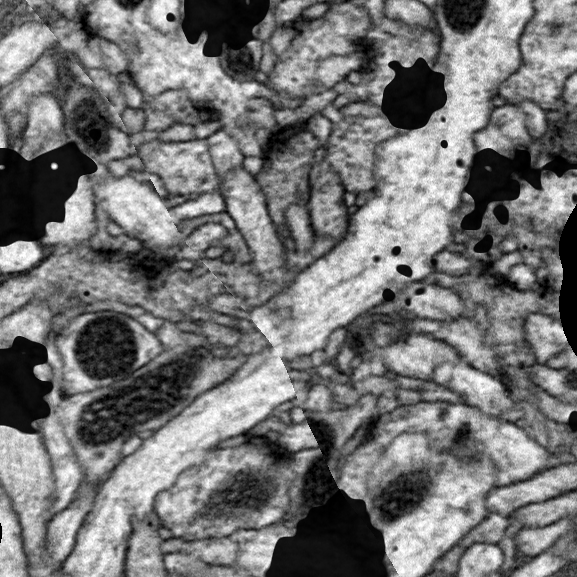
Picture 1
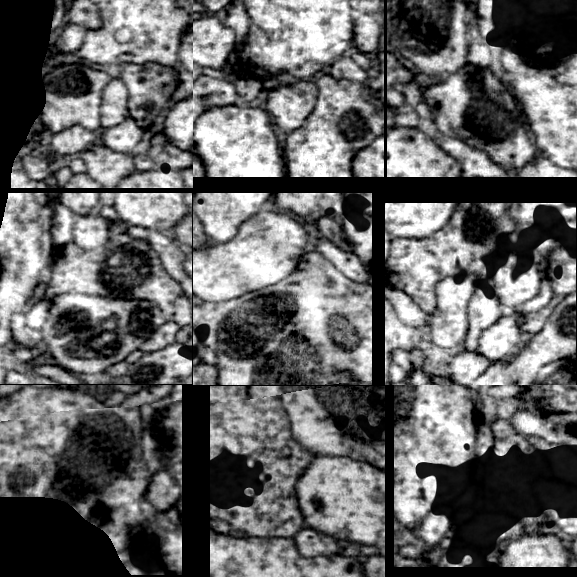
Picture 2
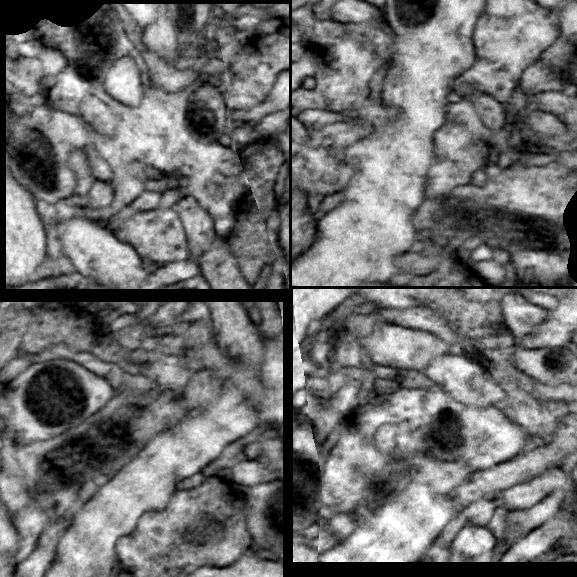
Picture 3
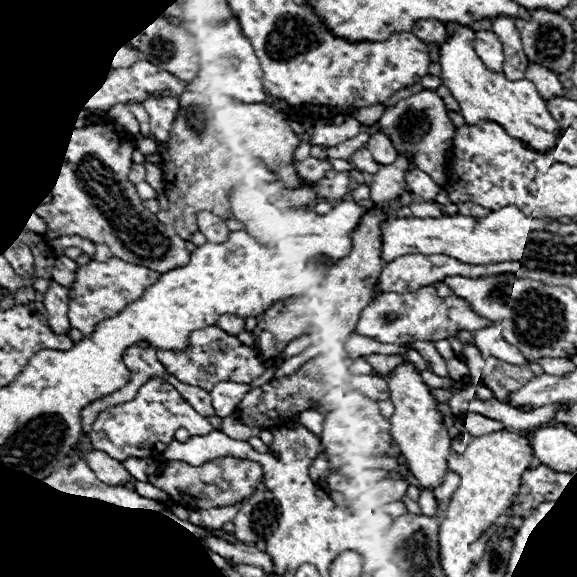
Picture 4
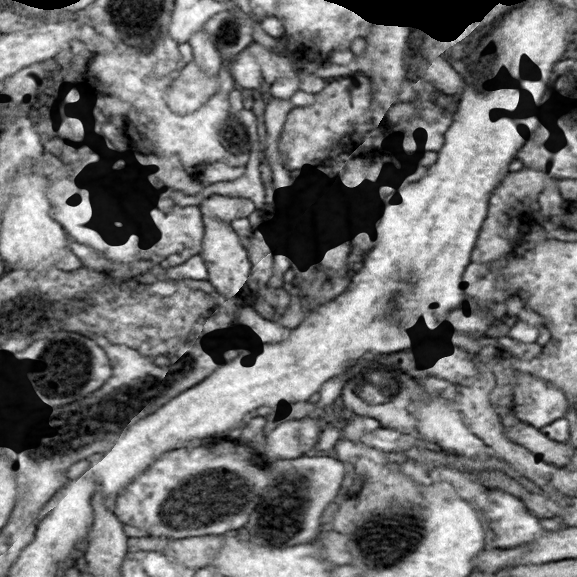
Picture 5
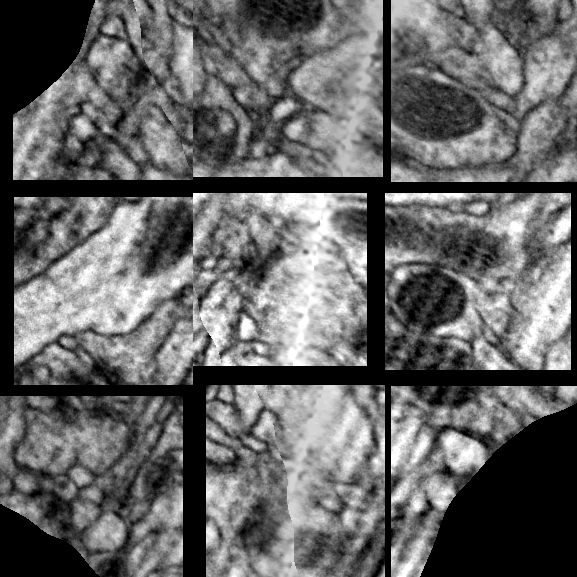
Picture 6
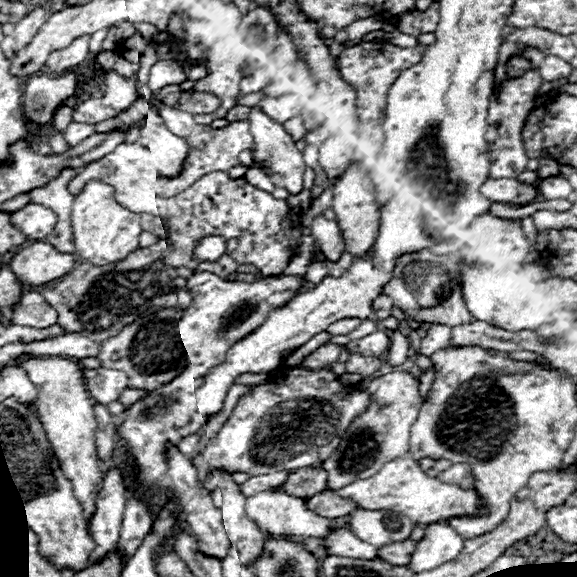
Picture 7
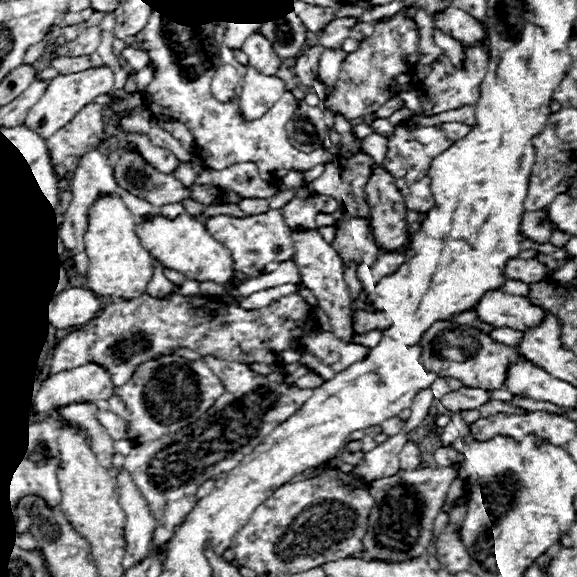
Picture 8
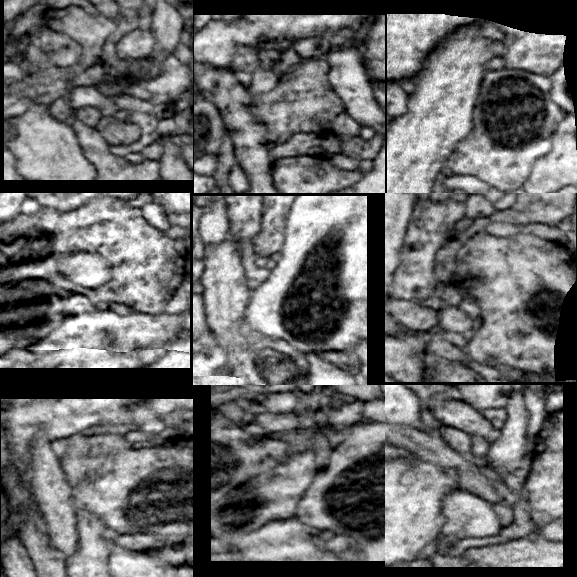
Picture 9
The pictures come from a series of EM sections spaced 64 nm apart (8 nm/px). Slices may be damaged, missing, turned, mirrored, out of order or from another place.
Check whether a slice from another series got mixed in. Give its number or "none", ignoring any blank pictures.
2

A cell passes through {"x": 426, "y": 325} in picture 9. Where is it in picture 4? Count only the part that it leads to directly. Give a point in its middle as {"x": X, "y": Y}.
{"x": 212, "y": 226}

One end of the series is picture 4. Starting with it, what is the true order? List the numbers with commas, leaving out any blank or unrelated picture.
4, 3, 1, 8, 5, 6, 7, 9

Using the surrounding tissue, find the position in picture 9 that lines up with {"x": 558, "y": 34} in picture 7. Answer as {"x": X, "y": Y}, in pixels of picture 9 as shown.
{"x": 494, "y": 189}

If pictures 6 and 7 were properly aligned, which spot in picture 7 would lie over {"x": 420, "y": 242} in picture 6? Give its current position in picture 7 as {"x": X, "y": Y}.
{"x": 192, "y": 335}

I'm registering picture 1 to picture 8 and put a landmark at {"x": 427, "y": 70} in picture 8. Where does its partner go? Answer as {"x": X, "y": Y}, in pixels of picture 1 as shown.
{"x": 377, "y": 55}

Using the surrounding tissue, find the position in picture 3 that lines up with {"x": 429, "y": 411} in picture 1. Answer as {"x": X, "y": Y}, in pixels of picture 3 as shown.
{"x": 409, "y": 399}

